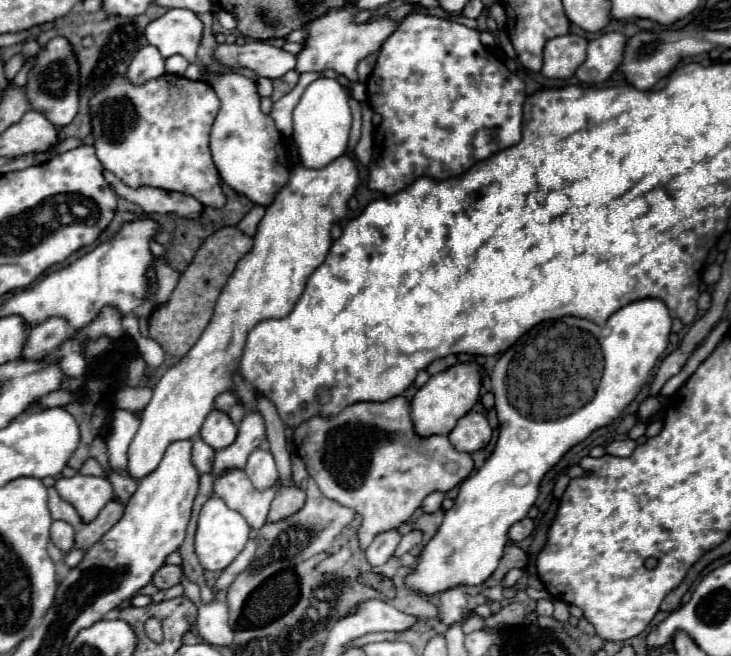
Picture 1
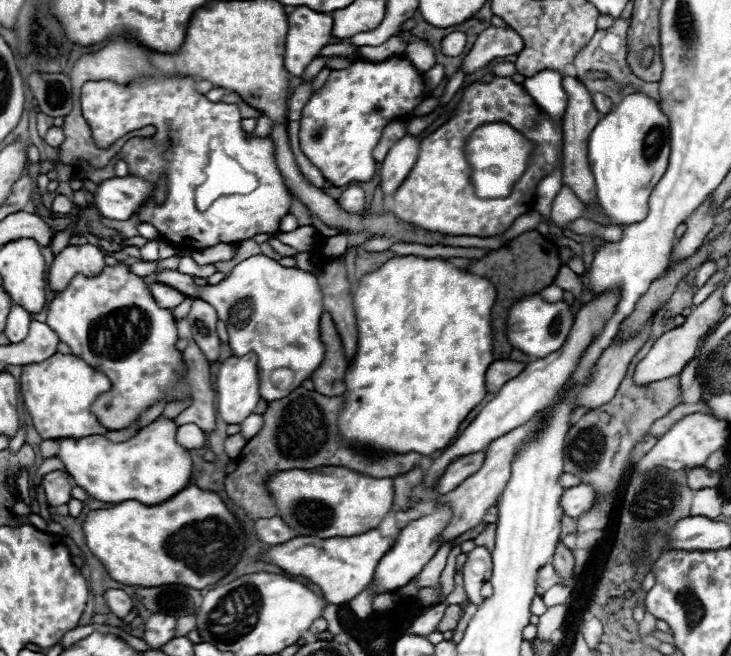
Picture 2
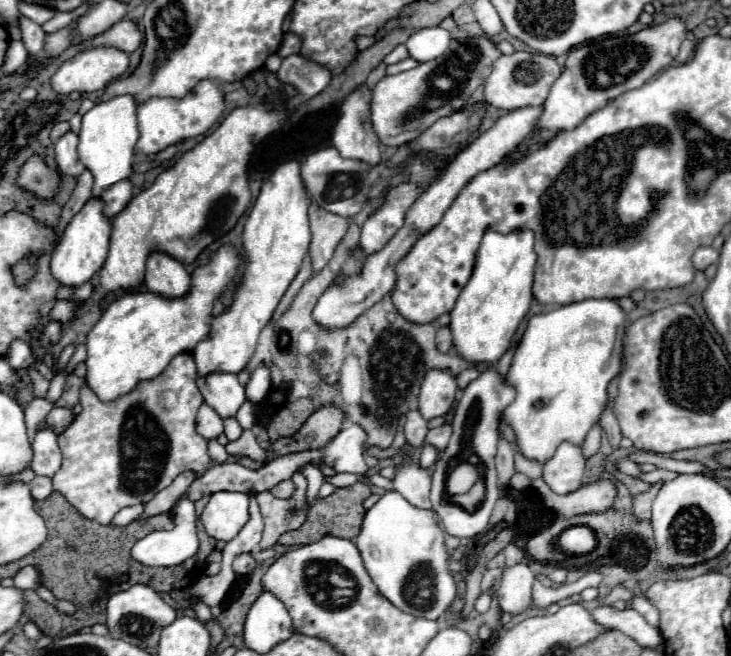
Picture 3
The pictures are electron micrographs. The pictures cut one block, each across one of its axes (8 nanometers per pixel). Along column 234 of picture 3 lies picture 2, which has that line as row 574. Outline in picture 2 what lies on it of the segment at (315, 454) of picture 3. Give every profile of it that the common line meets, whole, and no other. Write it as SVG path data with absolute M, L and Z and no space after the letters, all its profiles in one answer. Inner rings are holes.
M474 548L472 552L468 552L468 560L462 566L462 574L464 574L464 588L470 602L480 606L484 602L484 598L480 596L480 588L484 582L490 580L492 574L490 552L486 548Z

